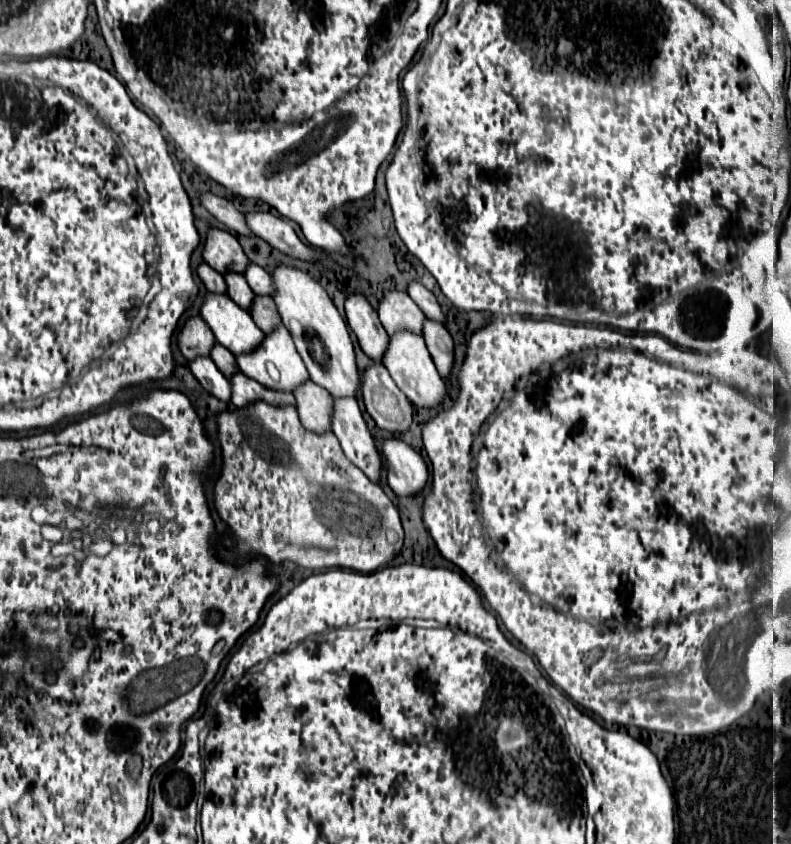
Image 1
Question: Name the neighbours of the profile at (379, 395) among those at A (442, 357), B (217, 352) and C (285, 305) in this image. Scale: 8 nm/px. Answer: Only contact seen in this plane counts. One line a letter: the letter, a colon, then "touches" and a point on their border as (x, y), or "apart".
A: apart
B: apart
C: touches (359, 383)

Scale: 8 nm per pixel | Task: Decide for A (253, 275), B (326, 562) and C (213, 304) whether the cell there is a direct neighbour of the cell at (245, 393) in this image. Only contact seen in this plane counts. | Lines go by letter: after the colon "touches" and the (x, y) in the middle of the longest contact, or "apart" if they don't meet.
A: apart
B: touches (263, 400)
C: apart

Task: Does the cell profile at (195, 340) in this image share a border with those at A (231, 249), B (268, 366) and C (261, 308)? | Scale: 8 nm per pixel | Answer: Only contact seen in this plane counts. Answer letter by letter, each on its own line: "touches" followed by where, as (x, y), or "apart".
A: apart
B: apart
C: apart

